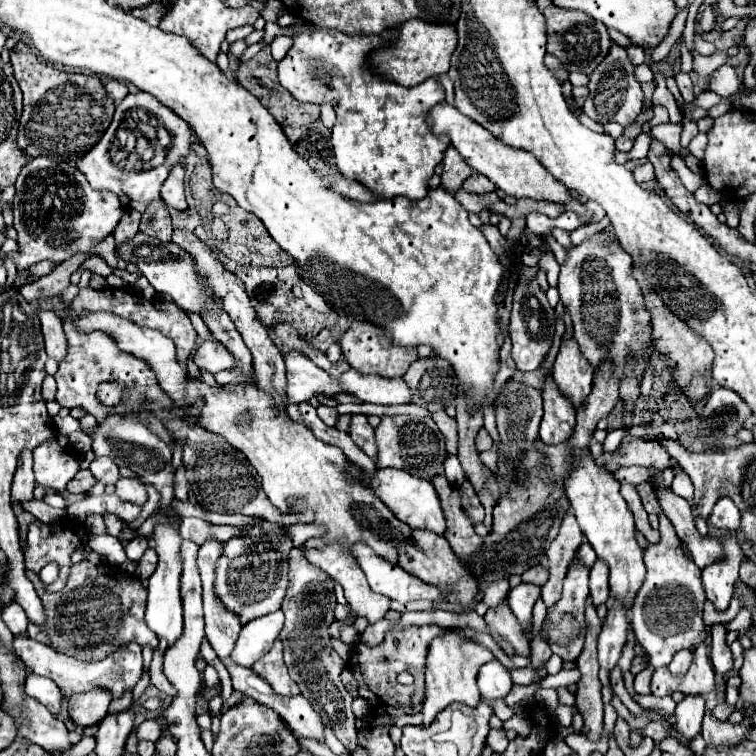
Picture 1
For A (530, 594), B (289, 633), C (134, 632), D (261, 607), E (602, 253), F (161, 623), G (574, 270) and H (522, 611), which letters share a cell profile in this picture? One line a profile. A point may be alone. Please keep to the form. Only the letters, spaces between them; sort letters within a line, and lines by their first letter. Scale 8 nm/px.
A H
B
C
D
E G
F

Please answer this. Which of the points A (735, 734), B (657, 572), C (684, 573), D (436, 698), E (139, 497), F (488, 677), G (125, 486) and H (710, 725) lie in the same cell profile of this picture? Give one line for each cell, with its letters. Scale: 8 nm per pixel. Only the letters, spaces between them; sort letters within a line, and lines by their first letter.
A H
B C
D
E G
F

